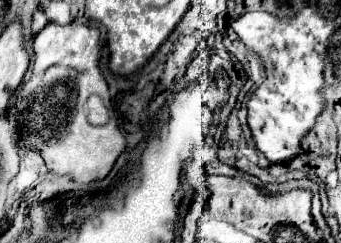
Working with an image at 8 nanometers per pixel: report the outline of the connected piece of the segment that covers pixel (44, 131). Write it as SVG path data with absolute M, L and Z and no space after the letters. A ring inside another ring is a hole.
M72 21L68 25L48 23L32 43L34 49L34 67L32 67L32 79L22 85L18 99L16 99L16 121L18 121L18 135L24 141L28 149L40 151L46 167L56 175L70 175L78 183L90 183L104 179L120 153L126 149L126 137L120 129L120 119L116 117L112 105L110 105L110 91L104 81L104 75L98 67L100 61L100 39L98 29L92 25L84 25L78 21ZM90 95L100 95L104 99L104 105L110 109L110 121L104 127L94 127L88 123L84 113L84 103Z

